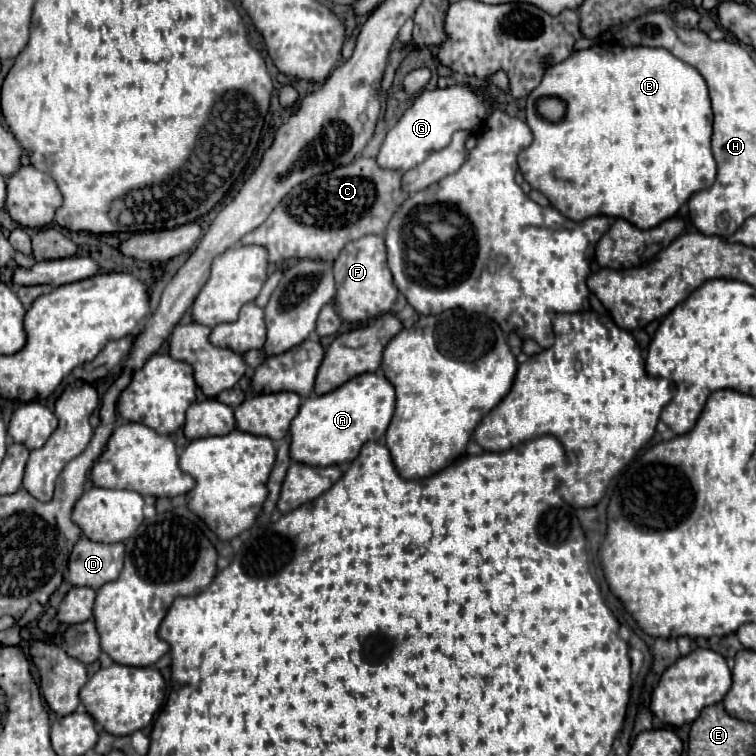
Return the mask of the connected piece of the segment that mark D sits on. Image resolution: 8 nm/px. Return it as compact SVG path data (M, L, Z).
M80 538L70 554L68 580L72 586L90 586L98 590L120 576L124 566L124 544L98 544Z

